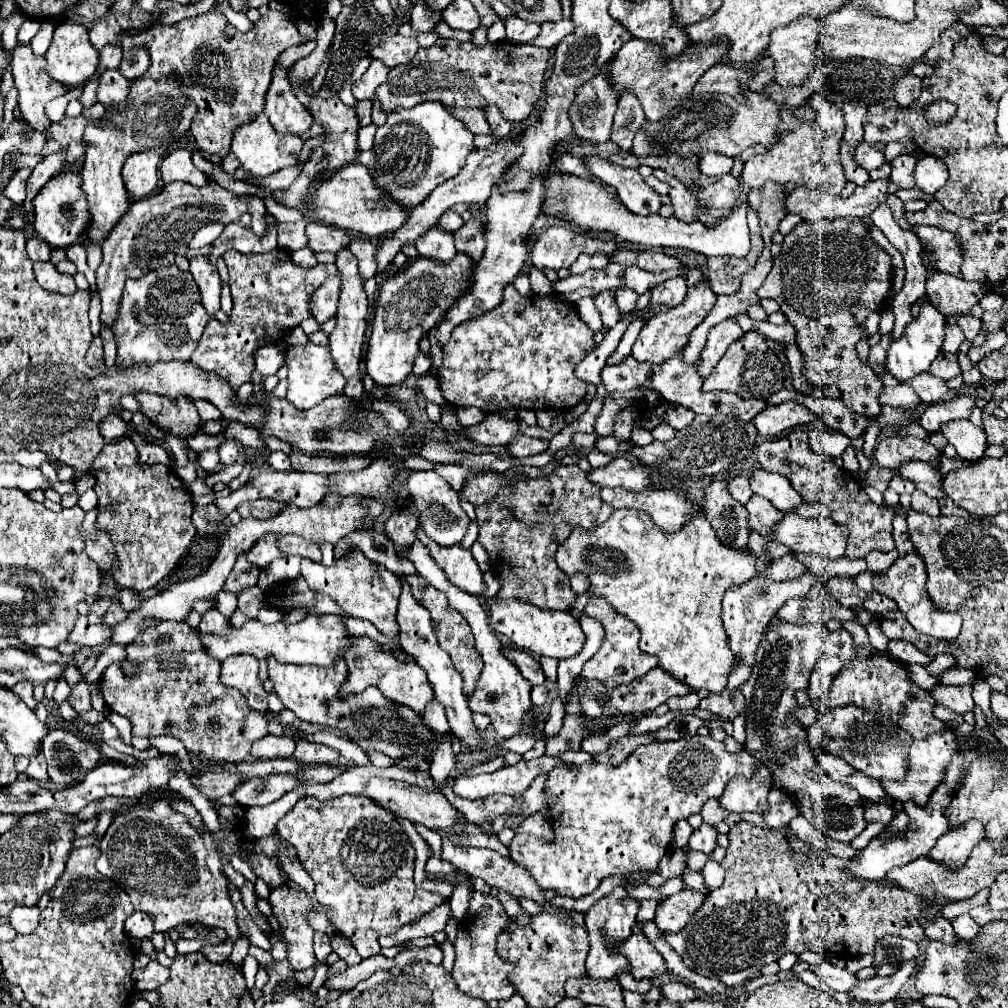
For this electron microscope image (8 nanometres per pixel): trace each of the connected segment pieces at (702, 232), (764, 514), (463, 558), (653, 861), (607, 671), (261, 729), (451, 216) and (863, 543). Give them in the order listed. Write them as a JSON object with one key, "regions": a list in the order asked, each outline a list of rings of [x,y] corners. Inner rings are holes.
{"regions":[[[[550,175],[544,179],[544,213],[550,215],[564,215],[564,219],[576,223],[582,229],[594,229],[596,233],[610,233],[620,241],[640,243],[644,247],[680,247],[690,249],[706,257],[720,257],[720,255],[736,255],[744,257],[750,249],[750,235],[746,225],[746,203],[736,207],[726,219],[720,223],[706,227],[700,221],[684,223],[674,217],[666,219],[662,215],[636,215],[628,211],[620,201],[614,201],[610,193],[606,193],[598,183],[580,179],[576,175]]],[[[752,495],[752,499],[744,507],[750,515],[748,525],[758,533],[766,533],[774,523],[778,523],[784,517],[782,511],[776,511],[776,507],[772,507],[772,503],[768,503],[768,499],[760,495]]],[[[416,529],[416,537],[430,549],[434,561],[444,569],[446,577],[456,587],[460,587],[462,591],[466,591],[470,595],[476,595],[476,597],[486,591],[482,571],[480,571],[476,559],[472,557],[470,549],[462,549],[460,545],[442,547],[438,543],[432,543],[432,539],[428,539],[424,535],[424,531],[420,531],[420,529]]],[[[694,735],[692,739],[656,741],[648,747],[634,751],[622,765],[608,767],[602,763],[576,765],[574,771],[552,769],[546,779],[546,791],[552,801],[550,823],[556,831],[554,845],[544,845],[534,835],[514,835],[510,845],[510,857],[528,869],[536,883],[544,889],[556,889],[560,895],[584,897],[596,891],[602,879],[628,873],[628,871],[656,871],[660,859],[672,849],[672,829],[678,819],[686,819],[692,813],[700,813],[700,807],[710,797],[720,797],[724,785],[738,773],[752,775],[756,757],[742,749],[740,753],[728,753],[724,743],[714,741],[710,735]]],[[[590,599],[586,609],[584,609],[584,613],[588,617],[600,621],[606,635],[604,635],[604,641],[602,641],[598,653],[590,661],[584,663],[580,679],[584,679],[584,681],[590,681],[590,679],[602,681],[606,685],[606,689],[612,691],[612,689],[616,689],[620,685],[630,685],[634,679],[644,677],[652,667],[656,667],[658,657],[656,655],[648,655],[638,647],[638,639],[640,639],[638,627],[630,619],[626,619],[624,615],[612,611],[608,607],[608,603],[604,603],[604,599]]],[[[164,621],[156,623],[136,635],[134,643],[126,647],[128,661],[138,667],[136,675],[128,679],[124,675],[122,663],[112,663],[102,679],[100,691],[104,703],[110,711],[130,719],[132,723],[132,737],[154,737],[154,735],[168,735],[176,737],[184,743],[186,751],[192,753],[200,763],[214,765],[214,763],[242,763],[250,757],[250,747],[256,739],[262,739],[268,733],[268,721],[260,711],[250,709],[236,691],[224,687],[220,683],[220,661],[208,651],[198,637],[198,629],[188,625],[186,621]]],[[[452,209],[444,211],[444,215],[442,215],[442,217],[440,217],[440,221],[438,221],[438,227],[442,227],[444,231],[450,231],[450,233],[458,231],[462,225],[464,225],[462,217],[460,217],[458,213],[454,213]]],[[[794,429],[794,431],[790,431],[790,435],[782,437],[782,439],[764,441],[758,447],[758,461],[764,471],[784,475],[792,483],[792,487],[802,495],[804,501],[824,503],[832,511],[830,519],[836,525],[850,529],[848,531],[848,547],[846,547],[844,557],[858,559],[858,557],[866,557],[874,549],[878,549],[878,551],[894,549],[894,539],[892,539],[894,509],[888,505],[884,505],[884,507],[874,505],[870,501],[870,497],[866,495],[866,491],[860,483],[860,477],[854,473],[850,475],[842,467],[836,467],[828,455],[816,453],[808,443],[806,431]]]]}

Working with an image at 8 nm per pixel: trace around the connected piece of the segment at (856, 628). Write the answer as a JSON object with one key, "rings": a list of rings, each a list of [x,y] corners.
{"rings":[[[848,621],[843,623],[843,628],[850,633],[853,642],[861,647],[870,648],[868,633],[865,627],[859,625],[855,621]]]}

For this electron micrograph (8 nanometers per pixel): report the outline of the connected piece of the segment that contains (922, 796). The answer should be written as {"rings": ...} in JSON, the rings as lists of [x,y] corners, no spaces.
{"rings":[[[948,729],[944,735],[930,735],[928,739],[915,740],[911,745],[910,753],[908,755],[908,770],[906,771],[906,777],[902,781],[888,781],[884,779],[882,785],[884,785],[884,791],[900,801],[900,803],[906,803],[906,801],[914,801],[916,805],[924,807],[932,795],[932,791],[940,785],[940,781],[944,779],[944,769],[946,765],[950,763],[952,755],[954,753],[964,753],[966,749],[978,745],[978,737],[968,737],[968,739],[962,739],[962,737],[956,737],[952,729]]]}

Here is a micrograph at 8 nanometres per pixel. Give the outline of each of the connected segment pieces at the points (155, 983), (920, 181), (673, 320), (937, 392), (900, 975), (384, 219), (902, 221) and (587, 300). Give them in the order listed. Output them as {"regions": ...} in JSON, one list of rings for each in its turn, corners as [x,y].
{"regions":[[[[150,961],[144,969],[134,971],[136,987],[142,991],[152,991],[164,985],[170,977],[170,969],[162,967],[158,961]]],[[[920,155],[916,161],[914,177],[916,177],[916,185],[928,195],[932,195],[948,181],[948,167],[942,159],[934,155]]],[[[702,283],[698,287],[690,287],[686,301],[674,309],[670,309],[668,313],[660,313],[654,315],[652,319],[648,319],[642,327],[640,337],[636,339],[634,347],[632,347],[632,357],[638,361],[648,361],[648,363],[664,363],[668,357],[672,357],[680,347],[684,347],[686,343],[682,341],[684,335],[690,335],[692,327],[696,327],[698,323],[702,323],[702,319],[712,311],[712,307],[716,305],[716,295],[712,293],[712,289],[708,287],[708,283]]],[[[930,371],[918,375],[916,379],[910,379],[908,385],[916,389],[916,393],[924,403],[936,403],[948,393],[946,381],[940,381],[940,377],[934,377]]],[[[904,961],[904,965],[900,965],[900,969],[890,975],[890,977],[874,977],[868,981],[860,981],[860,985],[856,989],[850,991],[850,997],[854,997],[856,1005],[860,1001],[868,1001],[868,1003],[886,1003],[896,999],[898,995],[906,995],[906,987],[912,983],[910,979],[914,977],[914,973],[918,971],[918,961]]],[[[350,163],[336,171],[336,175],[328,177],[326,181],[318,183],[318,187],[312,191],[308,209],[304,211],[304,219],[298,223],[280,223],[278,225],[278,247],[296,251],[306,247],[306,235],[304,227],[310,221],[320,221],[326,225],[336,225],[348,231],[362,233],[366,237],[382,237],[396,233],[410,217],[410,207],[400,205],[396,199],[392,199],[384,189],[378,187],[374,177],[370,175],[368,167],[360,163]]],[[[888,195],[888,205],[892,209],[892,215],[896,219],[896,223],[902,227],[902,229],[910,229],[912,225],[906,221],[906,209],[904,209],[904,203],[896,197],[896,195]]],[[[584,297],[584,299],[580,299],[580,301],[576,303],[576,309],[578,309],[582,321],[584,321],[592,331],[602,329],[600,313],[596,311],[596,307],[594,307],[594,299],[592,299],[592,297]]]]}

